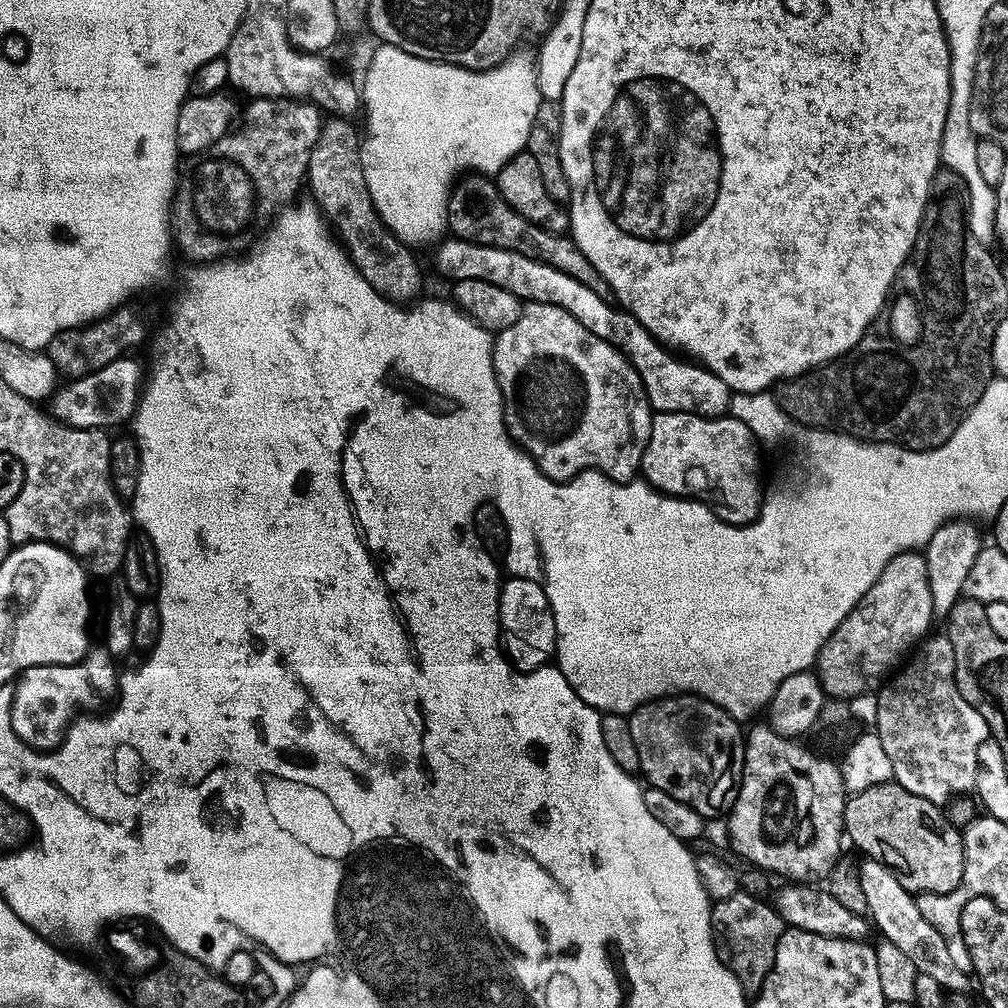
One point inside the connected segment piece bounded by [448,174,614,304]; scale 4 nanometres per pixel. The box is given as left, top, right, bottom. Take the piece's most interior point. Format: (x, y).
(477, 212)

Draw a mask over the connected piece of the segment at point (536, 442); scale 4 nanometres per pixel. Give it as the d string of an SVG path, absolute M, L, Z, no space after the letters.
M528 302L521 307L518 322L514 322L514 326L506 326L506 330L502 330L495 337L492 345L492 365L496 371L497 389L502 394L504 425L508 427L509 440L528 453L529 458L540 468L541 474L549 476L552 480L565 481L575 480L576 475L580 472L595 470L606 474L612 480L617 480L619 484L627 484L637 479L642 454L646 450L650 438L654 413L652 405L648 403L646 390L642 386L642 378L638 378L631 362L610 342L598 338L598 334L590 334L590 330L586 330L586 326L582 326L582 322L578 322L578 318L574 318L574 314L570 314L558 306Z

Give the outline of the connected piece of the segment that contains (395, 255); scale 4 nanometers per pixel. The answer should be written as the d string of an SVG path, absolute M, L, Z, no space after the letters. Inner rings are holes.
M328 119L321 123L318 142L310 154L307 187L312 187L311 195L330 217L339 239L346 245L349 256L356 264L356 269L362 274L362 278L366 278L366 282L370 282L370 286L374 286L379 296L385 296L393 302L415 301L421 295L420 268L412 253L415 251L385 228L376 213L376 207L372 205L360 157L361 133L356 133L351 119Z

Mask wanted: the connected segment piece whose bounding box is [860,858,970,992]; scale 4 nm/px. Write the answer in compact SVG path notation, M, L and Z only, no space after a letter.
M871 858L865 861L860 864L860 881L868 903L867 915L875 931L877 928L883 939L898 946L898 950L902 950L902 954L906 954L906 958L914 962L917 972L930 974L930 978L934 978L942 989L948 992L968 992L969 973L954 966L950 950L946 950L946 942L942 942L942 934L938 934L938 930L934 930L934 926L930 926L930 922L926 922L926 918L922 918L918 911L916 896L904 889L900 877L891 868Z

